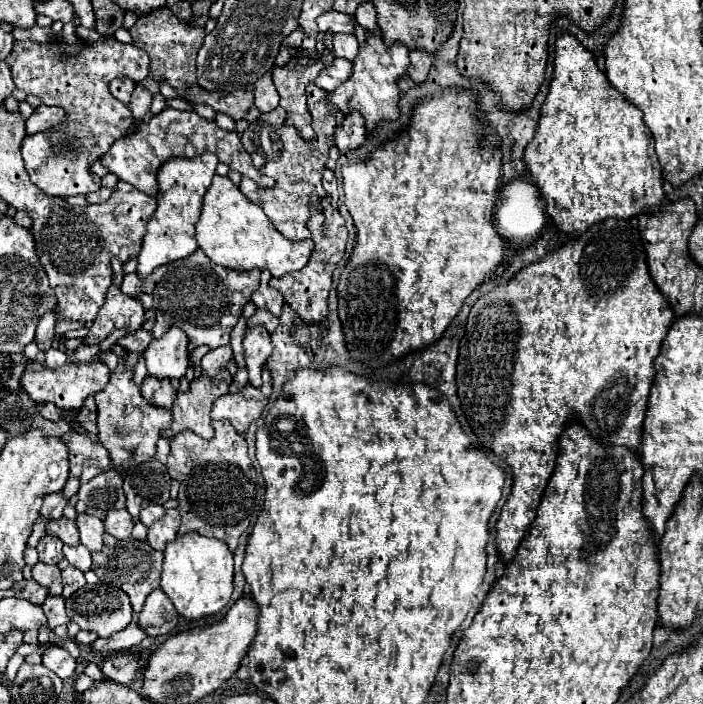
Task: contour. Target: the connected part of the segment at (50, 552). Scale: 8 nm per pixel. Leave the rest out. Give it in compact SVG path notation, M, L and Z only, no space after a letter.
M46 535L46 537L36 545L38 555L40 555L40 561L42 561L42 563L48 563L48 565L58 565L58 563L64 559L64 555L62 555L62 545L64 545L62 541Z

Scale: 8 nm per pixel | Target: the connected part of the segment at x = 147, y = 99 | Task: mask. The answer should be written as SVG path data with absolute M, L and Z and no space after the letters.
M136 85L134 93L132 93L132 99L128 103L128 109L132 113L134 119L146 119L150 115L150 103L152 103L152 95L146 87L142 85Z

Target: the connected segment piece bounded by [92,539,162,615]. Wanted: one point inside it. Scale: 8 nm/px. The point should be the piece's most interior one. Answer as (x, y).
(133, 566)

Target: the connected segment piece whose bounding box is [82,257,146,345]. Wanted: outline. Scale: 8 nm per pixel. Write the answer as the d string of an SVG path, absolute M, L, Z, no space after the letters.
M113 257L111 267L112 284L106 293L104 301L106 305L98 311L92 327L82 339L86 345L102 343L114 329L126 329L128 333L136 333L138 329L142 329L142 323L146 321L142 304L134 298L123 295L121 291L124 276L123 263Z

